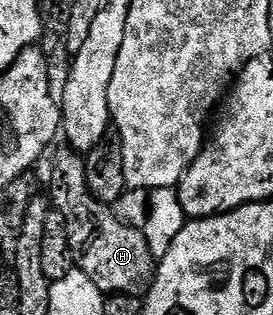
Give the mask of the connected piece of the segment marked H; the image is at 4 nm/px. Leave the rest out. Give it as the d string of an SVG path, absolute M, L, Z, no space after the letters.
M64 148L57 154L53 162L53 179L49 182L49 190L53 193L52 205L67 220L67 232L71 240L74 259L79 260L79 269L101 289L106 296L114 294L144 295L157 272L149 240L144 229L122 221L113 214L108 205L97 199L89 191L85 179L85 159L78 151Z

